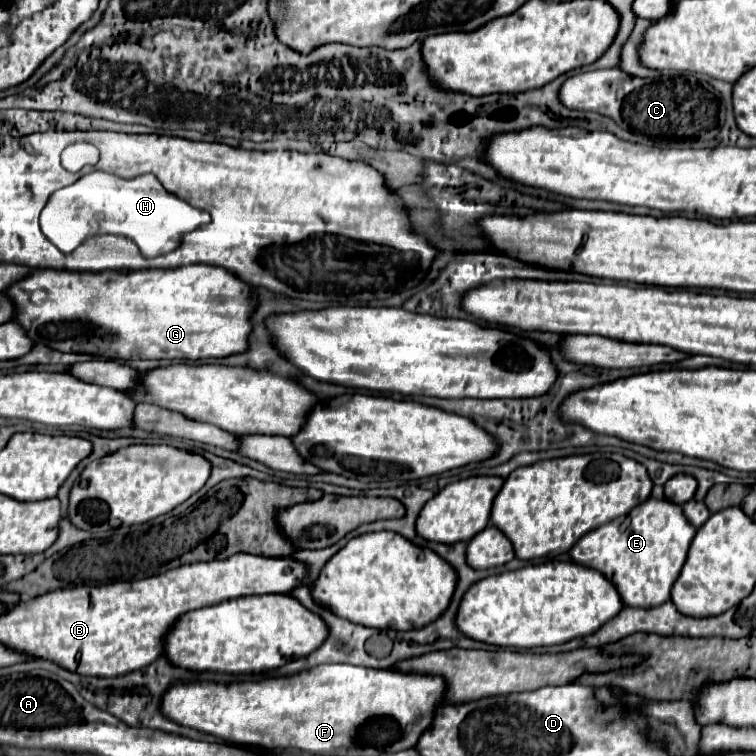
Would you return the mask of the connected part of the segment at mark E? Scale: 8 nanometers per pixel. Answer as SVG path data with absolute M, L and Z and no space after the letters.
M650 497L628 515L580 537L570 551L570 559L578 565L600 571L612 581L624 607L650 609L670 599L672 583L680 575L694 535L696 529L684 519L684 513L676 503Z

